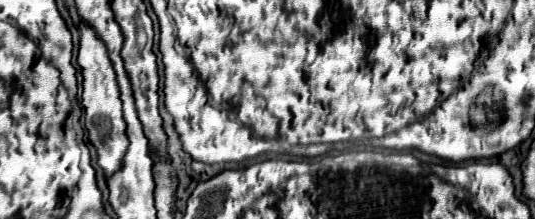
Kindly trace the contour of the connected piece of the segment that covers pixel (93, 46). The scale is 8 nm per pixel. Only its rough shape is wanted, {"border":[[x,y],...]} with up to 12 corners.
{"border":[[81,25],[87,137],[109,179],[129,147],[107,49]]}

